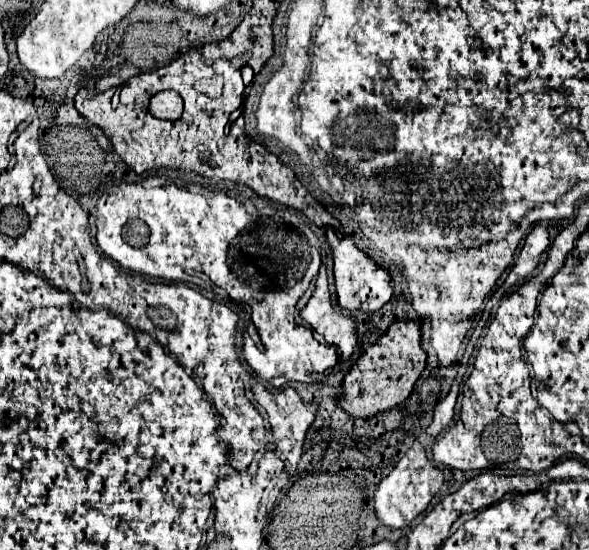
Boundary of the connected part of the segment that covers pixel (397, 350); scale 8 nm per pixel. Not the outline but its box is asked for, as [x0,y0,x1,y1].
[337,321,427,419]

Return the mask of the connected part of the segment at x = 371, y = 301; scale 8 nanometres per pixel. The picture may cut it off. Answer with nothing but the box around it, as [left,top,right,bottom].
[332,237,393,313]

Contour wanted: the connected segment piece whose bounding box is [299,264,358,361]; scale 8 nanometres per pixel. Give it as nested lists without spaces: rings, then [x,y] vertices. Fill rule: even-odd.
[[[322,264],[322,270],[315,279],[315,291],[299,314],[306,325],[320,333],[327,343],[339,348],[340,360],[345,361],[358,342],[356,321],[333,309],[327,280],[326,267]]]

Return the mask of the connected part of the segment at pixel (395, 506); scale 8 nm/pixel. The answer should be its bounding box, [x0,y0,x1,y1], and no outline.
[373,449,443,529]

